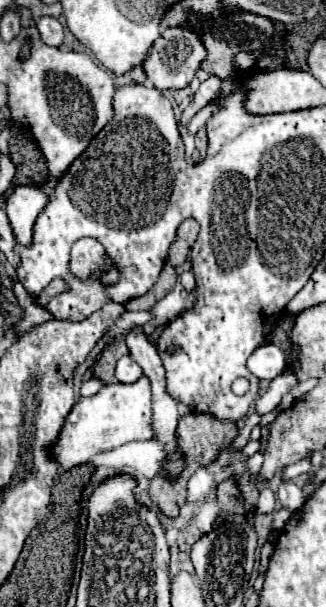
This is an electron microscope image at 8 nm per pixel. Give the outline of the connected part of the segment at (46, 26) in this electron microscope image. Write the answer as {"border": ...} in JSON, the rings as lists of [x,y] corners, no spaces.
{"border":[[[44,16],[44,18],[40,18],[36,28],[38,28],[40,38],[42,38],[44,44],[48,44],[48,46],[60,46],[62,44],[64,32],[62,32],[62,24],[56,18]]]}

